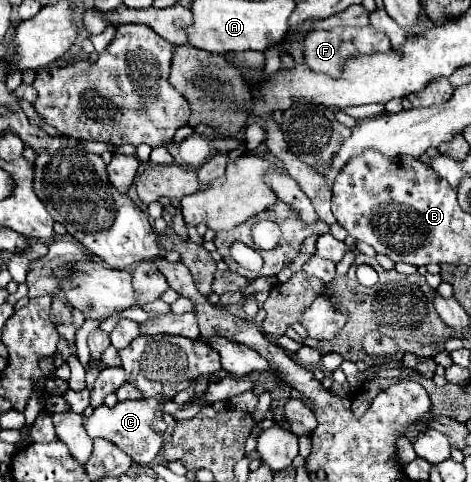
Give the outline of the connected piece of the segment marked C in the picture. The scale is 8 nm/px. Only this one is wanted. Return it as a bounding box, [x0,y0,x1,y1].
[85,395,165,463]

